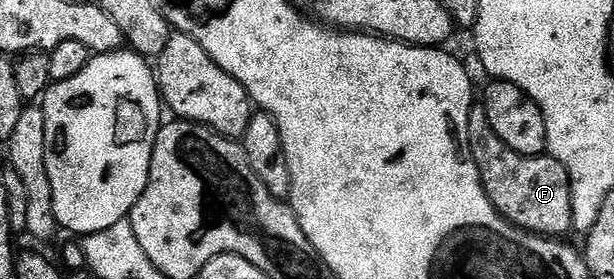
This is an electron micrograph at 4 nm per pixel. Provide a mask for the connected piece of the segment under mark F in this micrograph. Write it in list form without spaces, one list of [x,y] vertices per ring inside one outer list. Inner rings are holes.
[[[481,105],[470,108],[470,116],[466,118],[466,143],[469,158],[474,160],[474,168],[480,173],[482,192],[492,201],[492,205],[508,222],[532,235],[547,237],[563,237],[572,231],[572,189],[570,174],[560,161],[556,161],[549,153],[545,155],[525,155],[516,153],[516,149],[508,149],[500,137],[496,137],[492,125],[488,125],[488,113],[484,113]]]

